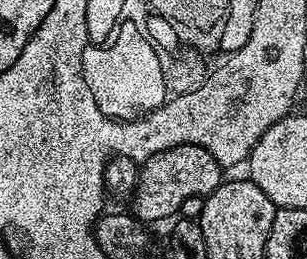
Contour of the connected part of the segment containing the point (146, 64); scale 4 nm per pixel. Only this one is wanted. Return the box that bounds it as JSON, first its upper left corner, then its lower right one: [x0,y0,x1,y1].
[82,27,168,121]

